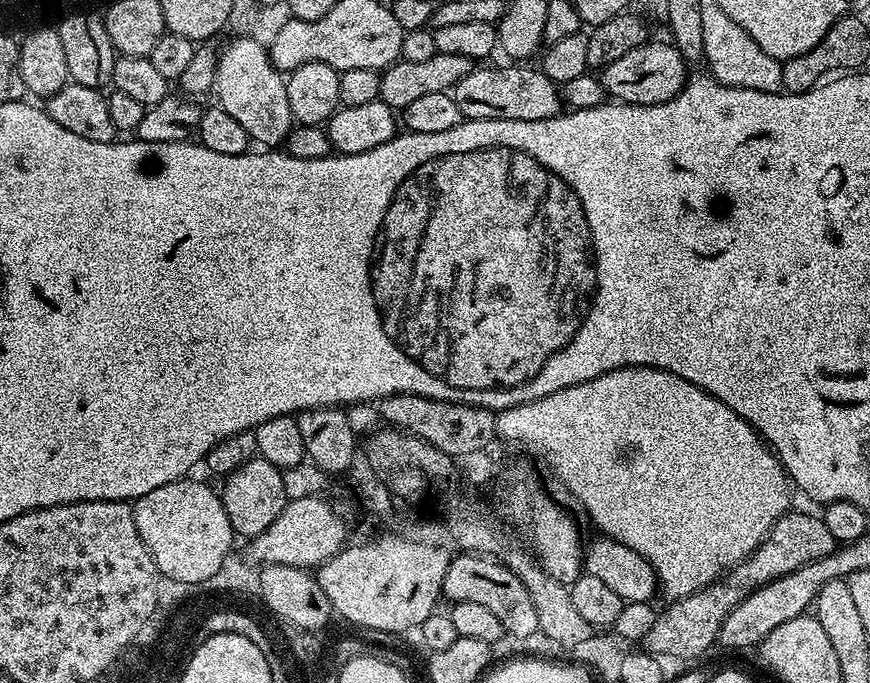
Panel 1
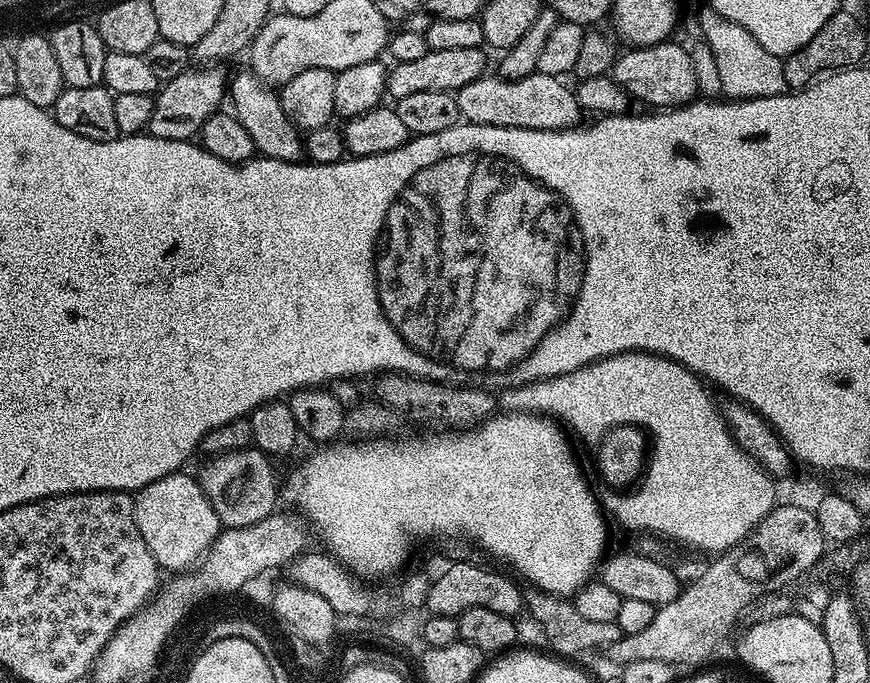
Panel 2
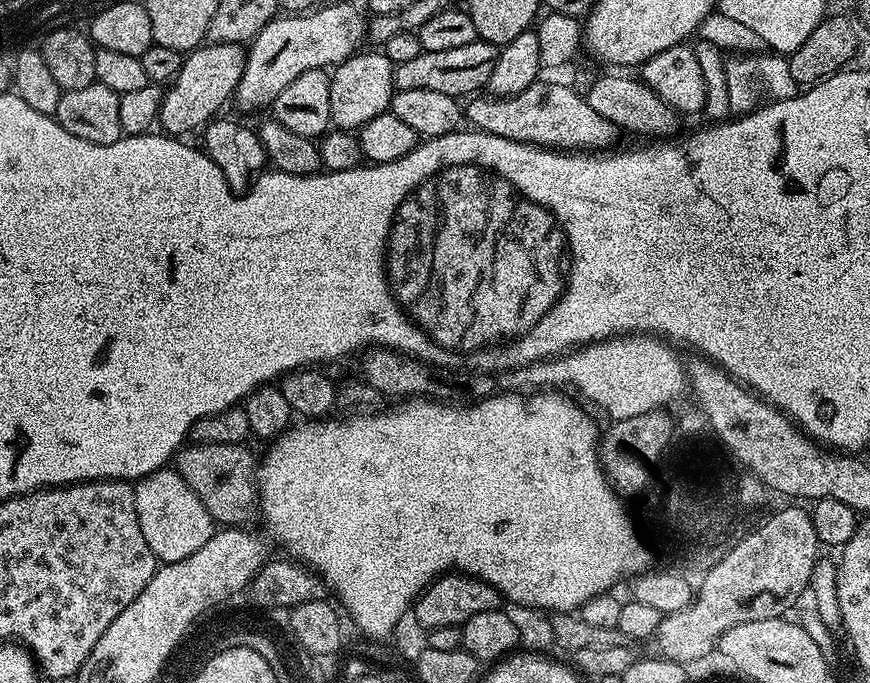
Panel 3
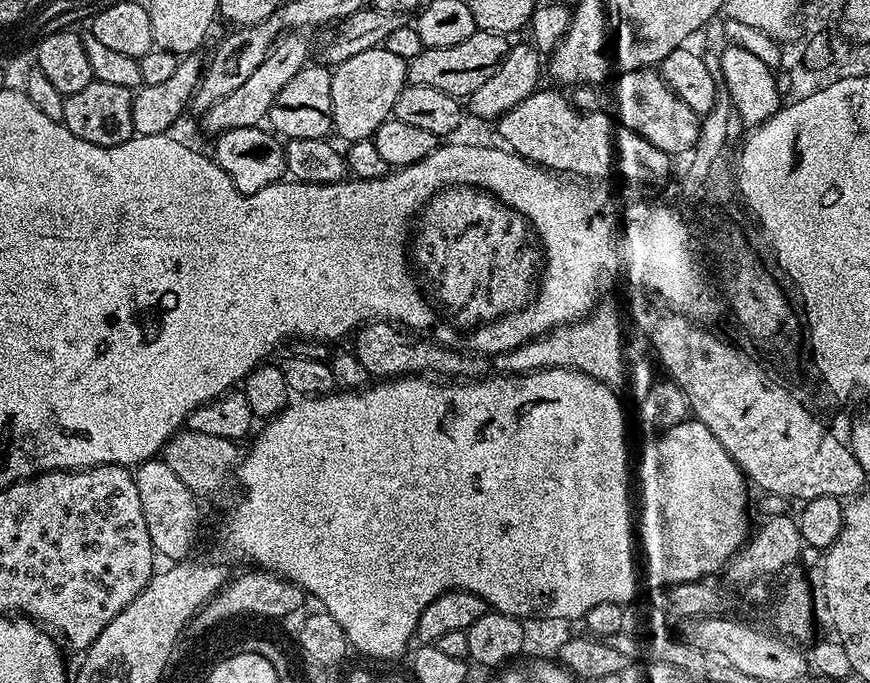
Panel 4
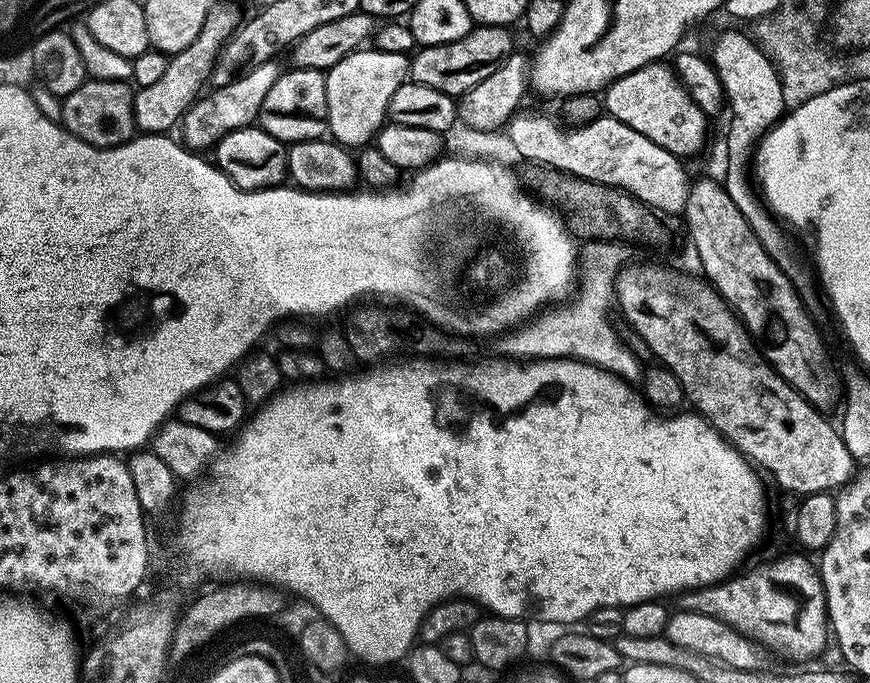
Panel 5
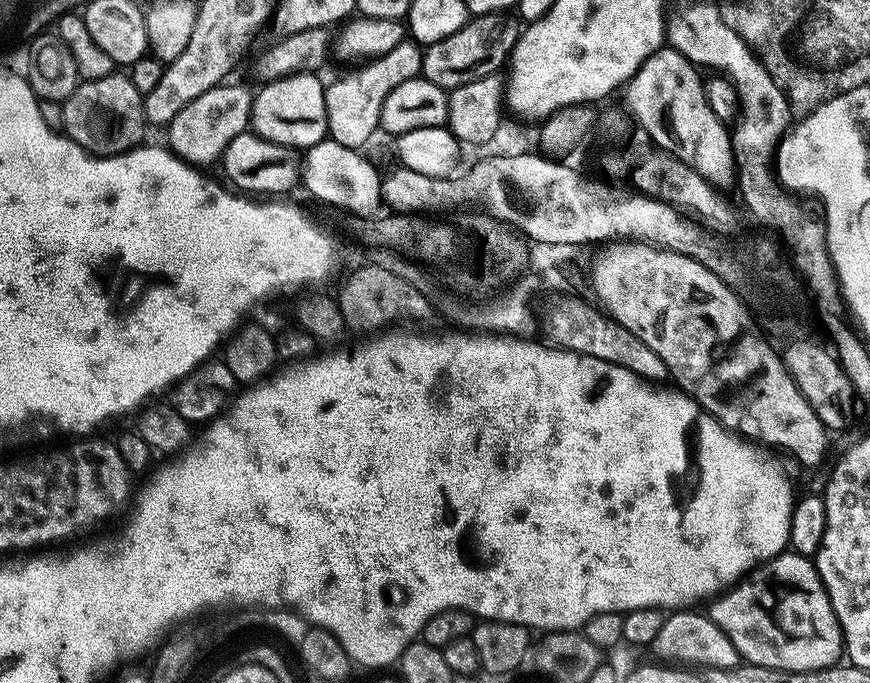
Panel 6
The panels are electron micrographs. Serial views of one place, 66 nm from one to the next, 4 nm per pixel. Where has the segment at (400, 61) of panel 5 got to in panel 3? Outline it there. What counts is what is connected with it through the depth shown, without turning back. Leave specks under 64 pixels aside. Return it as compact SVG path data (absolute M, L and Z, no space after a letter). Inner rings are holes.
M380 50L364 51L357 51L330 72L330 114L332 124L340 130L359 130L370 118L378 118L378 114L389 111L392 103L392 59Z

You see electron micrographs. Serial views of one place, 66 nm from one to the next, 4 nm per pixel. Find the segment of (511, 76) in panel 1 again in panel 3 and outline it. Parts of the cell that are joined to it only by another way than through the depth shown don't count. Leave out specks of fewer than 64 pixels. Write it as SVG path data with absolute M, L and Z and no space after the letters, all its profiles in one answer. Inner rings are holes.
M544 78L513 96L473 95L466 104L466 120L481 132L557 150L604 150L611 145L614 133L614 125L602 114L594 114L583 95L567 83L547 84Z

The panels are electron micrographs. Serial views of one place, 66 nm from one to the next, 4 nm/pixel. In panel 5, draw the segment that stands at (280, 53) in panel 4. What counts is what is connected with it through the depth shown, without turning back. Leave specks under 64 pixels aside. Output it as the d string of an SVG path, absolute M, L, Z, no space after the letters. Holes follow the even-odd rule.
M269 62L249 67L243 74L224 82L228 84L201 95L182 117L183 143L192 150L212 150L224 136L239 128L249 127L259 117L262 102L266 94L270 94L270 86L274 86L276 79L282 75L274 65Z

